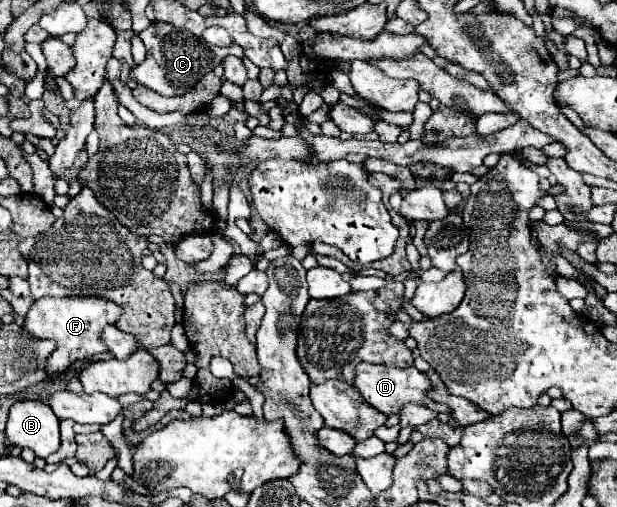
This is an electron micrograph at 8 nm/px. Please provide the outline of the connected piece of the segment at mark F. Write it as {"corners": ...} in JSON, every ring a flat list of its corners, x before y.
{"corners":[[43,297,33,303,25,317,25,331,39,339,55,339,57,349,49,357,49,379,67,371,67,367,85,357,93,357,105,351,101,343,101,331,105,325,115,323,121,317,121,307,101,297]]}

